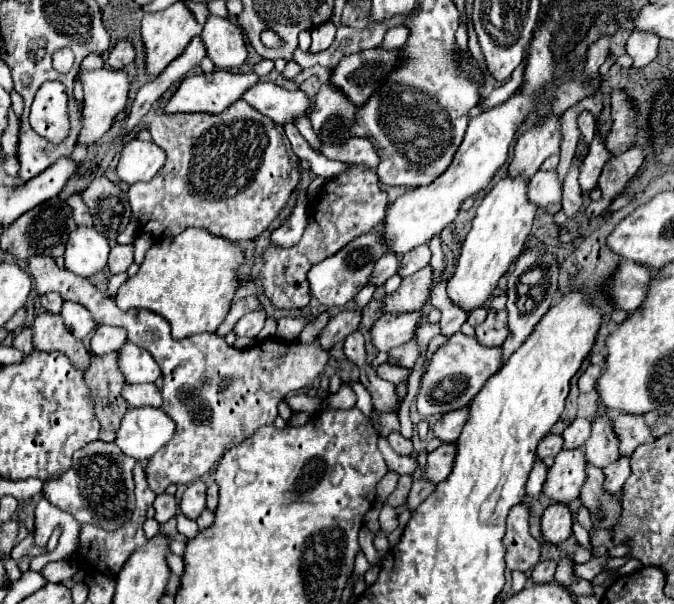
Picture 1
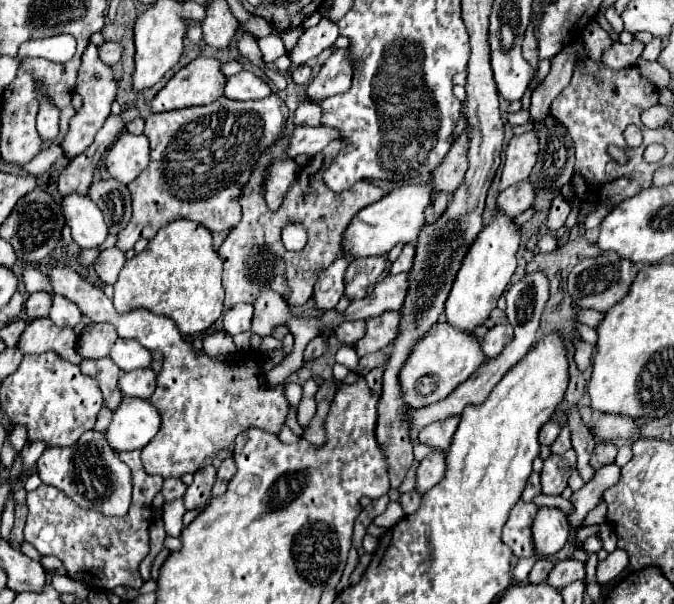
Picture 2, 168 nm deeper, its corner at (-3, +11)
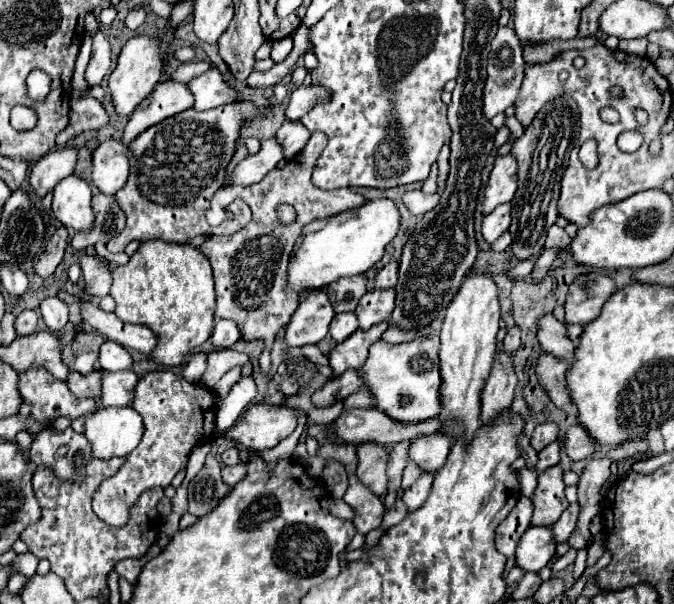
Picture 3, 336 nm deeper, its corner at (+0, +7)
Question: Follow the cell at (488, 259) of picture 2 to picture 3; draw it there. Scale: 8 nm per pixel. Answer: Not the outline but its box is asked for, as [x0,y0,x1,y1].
[440,271,500,437]

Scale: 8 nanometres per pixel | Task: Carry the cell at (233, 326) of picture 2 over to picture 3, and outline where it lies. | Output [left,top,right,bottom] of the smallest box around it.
[212,319,240,349]

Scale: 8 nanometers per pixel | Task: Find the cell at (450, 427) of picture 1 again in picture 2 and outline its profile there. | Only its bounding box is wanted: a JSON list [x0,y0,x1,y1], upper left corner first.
[419,417,459,453]

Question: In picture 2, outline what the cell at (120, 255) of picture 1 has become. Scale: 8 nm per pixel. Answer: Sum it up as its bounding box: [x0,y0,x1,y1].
[93,247,125,285]

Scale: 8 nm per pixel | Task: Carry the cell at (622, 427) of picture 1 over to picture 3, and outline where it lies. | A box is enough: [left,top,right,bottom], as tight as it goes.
[564,425,600,461]

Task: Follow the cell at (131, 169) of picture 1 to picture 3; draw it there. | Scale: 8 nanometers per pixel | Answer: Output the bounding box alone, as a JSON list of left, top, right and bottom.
[92,139,132,195]

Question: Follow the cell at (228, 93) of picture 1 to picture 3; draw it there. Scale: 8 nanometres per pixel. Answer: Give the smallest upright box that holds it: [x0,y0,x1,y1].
[122,81,192,145]

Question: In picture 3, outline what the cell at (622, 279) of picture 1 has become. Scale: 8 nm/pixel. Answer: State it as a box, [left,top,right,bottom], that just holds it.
[566,269,616,325]

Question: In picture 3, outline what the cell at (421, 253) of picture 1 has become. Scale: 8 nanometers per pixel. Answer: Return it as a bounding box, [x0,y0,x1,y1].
[374,261,400,289]

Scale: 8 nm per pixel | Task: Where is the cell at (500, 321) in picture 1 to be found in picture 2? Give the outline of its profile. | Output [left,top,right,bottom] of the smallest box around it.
[481,323,513,363]

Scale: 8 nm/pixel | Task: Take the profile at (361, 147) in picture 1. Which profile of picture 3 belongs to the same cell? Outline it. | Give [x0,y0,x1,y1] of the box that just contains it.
[232,139,284,185]

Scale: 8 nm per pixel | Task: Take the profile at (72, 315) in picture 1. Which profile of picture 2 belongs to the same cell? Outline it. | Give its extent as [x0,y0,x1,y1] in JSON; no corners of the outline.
[49,295,83,327]

